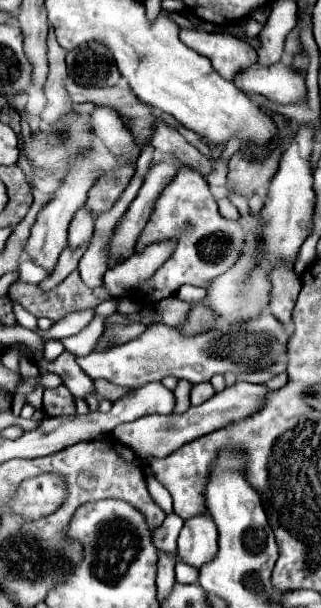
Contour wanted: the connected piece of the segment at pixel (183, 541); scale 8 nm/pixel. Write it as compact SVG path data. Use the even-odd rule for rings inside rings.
M209 513L195 515L185 521L179 535L179 559L201 567L217 549L217 525Z

